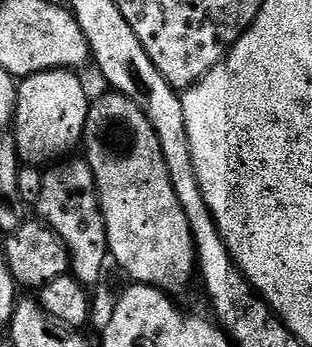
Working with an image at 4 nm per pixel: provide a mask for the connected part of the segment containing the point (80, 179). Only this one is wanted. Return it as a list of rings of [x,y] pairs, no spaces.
[[[63,159],[43,172],[44,184],[36,206],[37,220],[47,225],[64,243],[70,256],[70,273],[82,285],[93,287],[108,265],[106,228],[98,202],[98,188],[90,165],[84,159]]]

